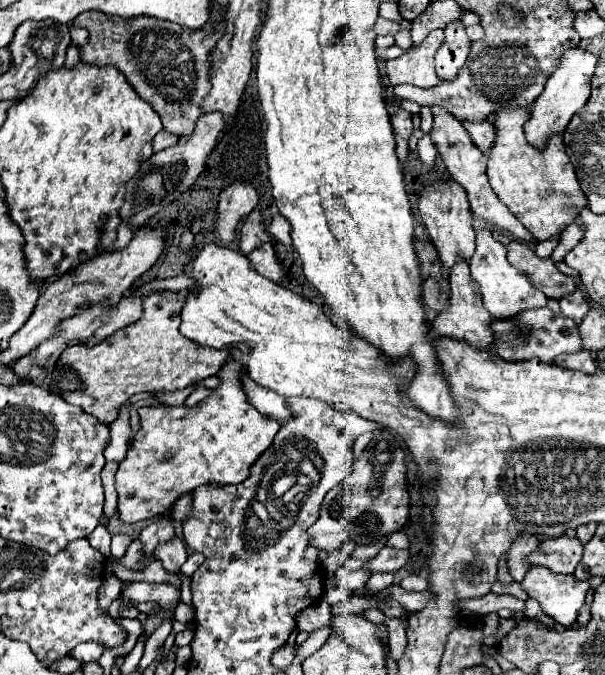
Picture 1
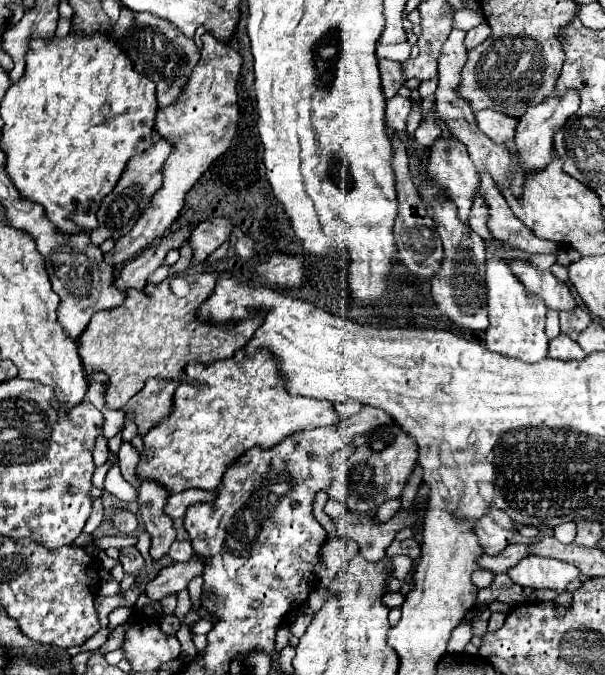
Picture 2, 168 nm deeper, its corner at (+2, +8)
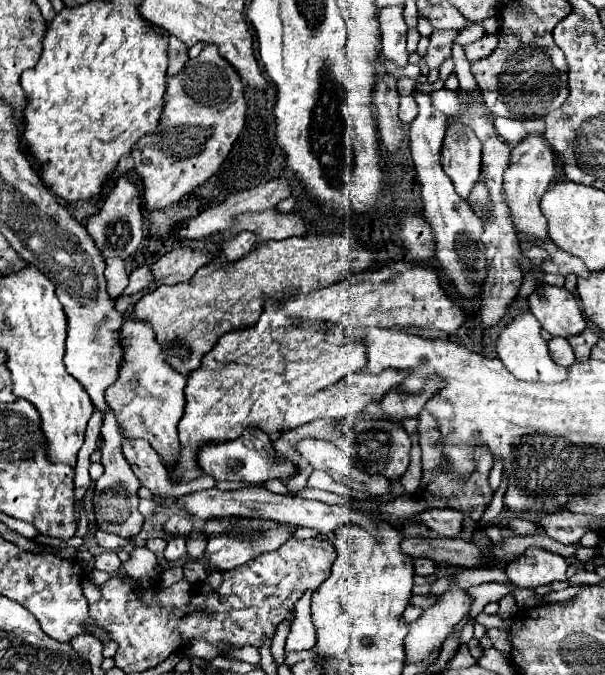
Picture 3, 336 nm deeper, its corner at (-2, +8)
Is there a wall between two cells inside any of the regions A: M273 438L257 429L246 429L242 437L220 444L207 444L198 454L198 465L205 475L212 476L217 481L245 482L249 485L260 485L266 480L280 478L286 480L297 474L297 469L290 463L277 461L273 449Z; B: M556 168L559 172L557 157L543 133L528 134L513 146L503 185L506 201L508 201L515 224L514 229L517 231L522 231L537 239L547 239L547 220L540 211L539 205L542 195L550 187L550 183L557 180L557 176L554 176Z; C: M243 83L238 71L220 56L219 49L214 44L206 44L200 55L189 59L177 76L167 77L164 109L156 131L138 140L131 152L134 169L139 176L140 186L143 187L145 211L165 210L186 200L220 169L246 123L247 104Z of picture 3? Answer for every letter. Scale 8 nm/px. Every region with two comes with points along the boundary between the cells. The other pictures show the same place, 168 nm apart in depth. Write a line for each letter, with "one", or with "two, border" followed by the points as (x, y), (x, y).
A: one
B: one
C: one

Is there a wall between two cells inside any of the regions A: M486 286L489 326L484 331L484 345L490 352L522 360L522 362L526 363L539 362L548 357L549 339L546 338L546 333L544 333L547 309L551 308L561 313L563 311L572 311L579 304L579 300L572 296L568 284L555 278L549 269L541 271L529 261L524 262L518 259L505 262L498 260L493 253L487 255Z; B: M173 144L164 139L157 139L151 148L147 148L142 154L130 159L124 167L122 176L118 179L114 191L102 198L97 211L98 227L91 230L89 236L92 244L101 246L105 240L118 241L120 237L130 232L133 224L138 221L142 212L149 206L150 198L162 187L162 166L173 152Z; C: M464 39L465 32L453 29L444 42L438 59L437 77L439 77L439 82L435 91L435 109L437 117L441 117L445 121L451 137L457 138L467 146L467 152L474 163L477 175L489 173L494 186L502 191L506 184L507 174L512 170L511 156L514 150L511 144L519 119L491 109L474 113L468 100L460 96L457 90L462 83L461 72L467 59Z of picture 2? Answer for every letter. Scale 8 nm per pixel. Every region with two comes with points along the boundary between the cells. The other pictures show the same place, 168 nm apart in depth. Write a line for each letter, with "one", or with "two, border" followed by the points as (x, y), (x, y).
A: two, border (508, 262), (511, 272), (530, 294), (541, 298), (546, 309)
B: one
C: two, border (475, 113), (474, 119), (481, 131), (495, 142), (508, 142), (510, 144)

